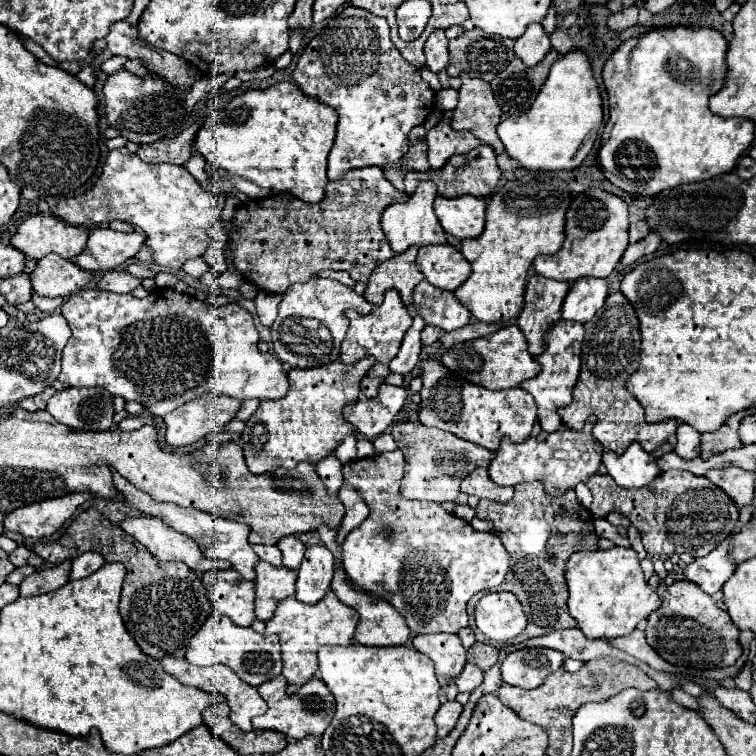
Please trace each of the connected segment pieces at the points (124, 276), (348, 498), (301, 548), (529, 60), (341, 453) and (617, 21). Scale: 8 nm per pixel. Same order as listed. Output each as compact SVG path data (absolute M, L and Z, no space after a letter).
M114 269L114 271L104 273L104 277L98 281L96 289L114 291L114 293L132 293L138 285L140 285L140 279L132 277L130 273L122 271L122 269Z
M346 485L340 487L338 499L342 501L342 505L346 509L344 519L342 519L342 525L340 525L340 535L338 535L338 543L342 543L344 537L346 537L346 533L352 531L356 525L360 525L368 517L368 507L362 501L362 497L356 495L352 487L346 487Z
M288 535L288 537L282 537L278 541L278 547L280 547L282 555L284 555L284 567L296 571L300 567L300 563L302 563L306 545L296 535Z
M540 23L528 25L526 33L514 41L514 53L522 59L524 65L532 67L550 51L548 33Z
M348 435L348 437L340 443L340 447L336 449L334 455L336 455L342 463L354 461L354 459L356 459L356 437L354 437L354 435Z
M628 7L628 9L622 9L620 13L612 13L608 17L608 27L612 31L622 31L636 23L638 23L638 7Z

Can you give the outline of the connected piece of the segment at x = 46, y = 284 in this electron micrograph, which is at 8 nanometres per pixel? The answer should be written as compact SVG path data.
M60 255L40 259L30 275L34 293L42 297L68 297L88 285L92 275Z

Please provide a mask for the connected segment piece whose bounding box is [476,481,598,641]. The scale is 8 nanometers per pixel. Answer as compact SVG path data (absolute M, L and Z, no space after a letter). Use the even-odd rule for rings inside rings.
M540 481L520 483L516 485L514 497L508 503L480 499L476 515L494 523L494 527L500 531L502 543L506 545L514 561L514 569L506 573L506 579L498 587L498 591L512 591L520 597L520 603L528 617L528 627L524 629L520 641L536 635L548 635L556 629L576 627L576 619L570 617L566 607L566 561L576 551L596 547L598 537L594 533L592 515L584 505L578 503L574 489L568 489L568 493L562 493L560 497L548 497Z

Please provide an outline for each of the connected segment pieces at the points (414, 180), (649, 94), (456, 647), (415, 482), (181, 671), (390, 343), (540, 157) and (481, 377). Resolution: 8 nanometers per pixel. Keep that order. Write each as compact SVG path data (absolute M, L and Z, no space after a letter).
M480 145L476 149L472 149L470 153L466 153L466 157L462 155L454 155L452 159L448 159L448 163L442 169L430 169L430 171L408 171L404 177L406 183L406 193L412 195L412 191L416 189L416 185L424 179L430 179L438 185L438 193L442 197L462 197L462 195L476 195L476 197L488 197L492 195L492 191L496 189L498 181L500 181L500 169L496 165L496 153L490 145Z
M676 27L676 29L654 29L654 31L650 31L650 33L646 33L638 39L628 39L612 53L612 57L606 61L604 71L602 71L602 79L604 79L606 93L608 93L608 103L610 103L608 139L602 143L600 153L598 153L598 165L604 171L608 181L612 181L616 187L624 189L626 193L652 197L652 195L658 195L664 189L674 189L682 183L704 181L708 177L716 177L716 175L722 175L722 173L728 173L728 171L734 169L736 161L744 155L744 151L754 141L754 123L750 119L722 119L722 117L708 111L708 97L722 87L722 81L724 81L724 75L726 75L726 63L724 63L726 51L728 51L728 41L724 39L724 35L720 31Z
M424 633L416 635L412 645L428 655L436 665L438 681L444 685L448 679L460 675L466 665L466 649L456 633Z
M408 403L404 407L404 413L410 413L412 419L408 423L398 421L392 427L392 437L396 439L398 447L406 457L406 473L400 493L406 499L422 499L436 503L456 501L460 493L460 481L476 467L488 467L492 461L492 451L472 445L460 437L454 437L452 433L444 433L440 429L426 429L418 419L414 419L414 413L418 413L418 409L418 405Z
M164 657L162 665L168 673L172 673L174 677L178 677L184 685L190 687L198 687L204 689L208 693L218 693L226 697L226 703L230 707L230 721L236 723L242 731L250 731L252 729L252 719L262 715L266 711L266 701L260 697L258 689L240 681L240 677L236 677L236 673L232 673L232 669L228 669L226 665L212 665L212 667L198 667L188 663L186 659L176 659L176 657Z
M388 289L386 295L384 295L384 301L382 305L374 307L372 313L368 315L358 315L356 311L346 311L346 317L350 321L350 327L348 327L348 333L342 341L342 351L340 351L340 361L344 361L346 365L362 359L364 355L372 355L376 357L376 365L368 371L368 375L362 379L362 393L366 397L374 397L380 383L384 381L384 377L390 373L388 369L388 363L390 359L398 353L400 349L400 343L402 343L402 337L404 333L408 331L408 327L412 325L412 315L410 311L404 307L400 295L396 289Z
M580 51L562 55L550 69L536 101L522 113L508 115L498 125L506 155L526 171L570 171L588 155L602 125L602 97L592 77L588 57Z
M508 323L508 325L500 327L496 333L490 333L488 337L464 341L464 343L452 347L450 351L446 351L442 355L440 361L444 363L444 367L448 365L450 371L464 377L466 381L482 385L492 391L518 387L522 381L532 379L540 373L540 363L528 353L526 337L516 323Z

